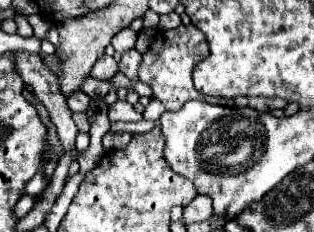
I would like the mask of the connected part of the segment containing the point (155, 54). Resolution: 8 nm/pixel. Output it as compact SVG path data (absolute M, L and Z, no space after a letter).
M193 24L177 26L173 30L161 30L152 41L149 50L143 54L138 69L138 78L153 88L153 96L167 110L181 110L187 100L203 100L203 96L193 88L193 66L209 56L209 44L205 34Z

